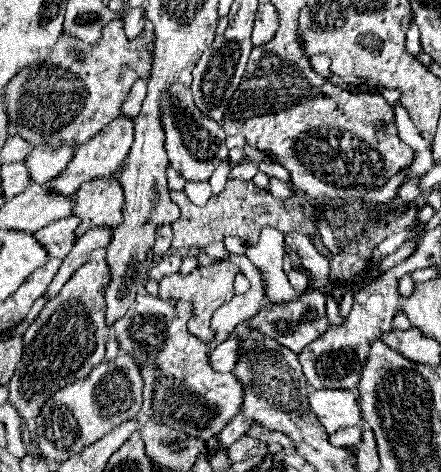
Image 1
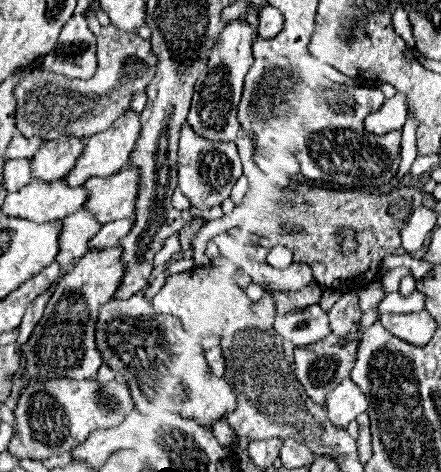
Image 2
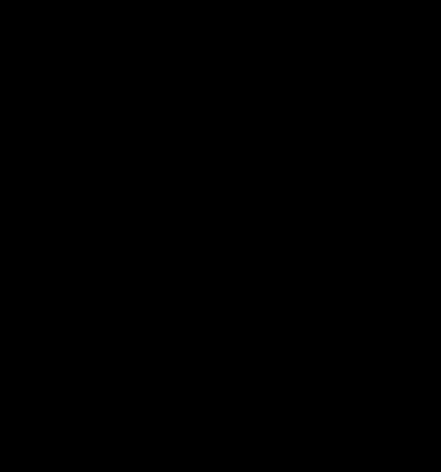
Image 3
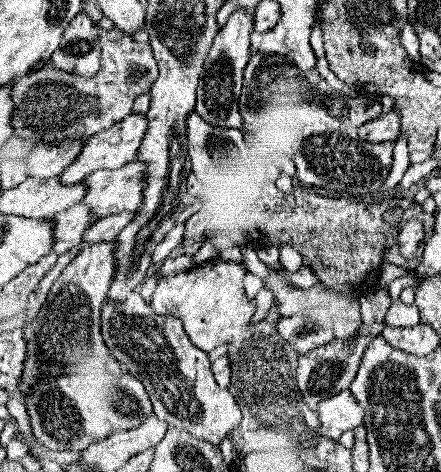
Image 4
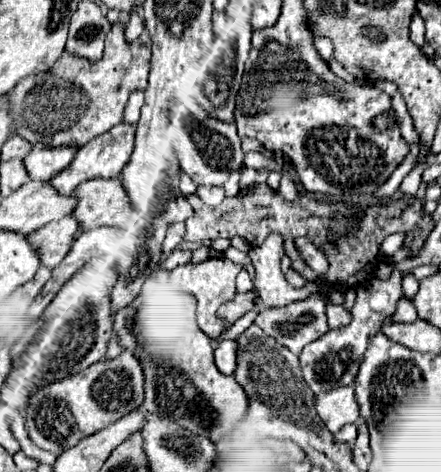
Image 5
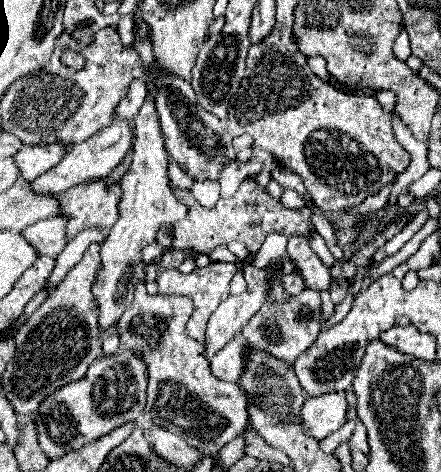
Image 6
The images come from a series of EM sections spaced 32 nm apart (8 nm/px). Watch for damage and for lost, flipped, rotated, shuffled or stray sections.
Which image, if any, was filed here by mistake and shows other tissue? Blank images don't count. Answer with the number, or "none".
none

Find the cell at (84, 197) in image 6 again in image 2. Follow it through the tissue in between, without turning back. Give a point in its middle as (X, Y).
(113, 198)

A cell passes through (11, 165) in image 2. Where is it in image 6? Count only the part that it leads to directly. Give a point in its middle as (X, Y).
(4, 172)

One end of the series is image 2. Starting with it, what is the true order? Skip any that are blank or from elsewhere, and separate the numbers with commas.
2, 4, 5, 1, 6

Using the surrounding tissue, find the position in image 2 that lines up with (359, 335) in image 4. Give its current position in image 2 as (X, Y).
(356, 325)

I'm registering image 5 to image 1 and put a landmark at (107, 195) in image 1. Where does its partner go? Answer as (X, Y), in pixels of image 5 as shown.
(106, 199)

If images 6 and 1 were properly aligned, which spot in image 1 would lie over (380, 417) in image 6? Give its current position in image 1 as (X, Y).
(391, 426)

